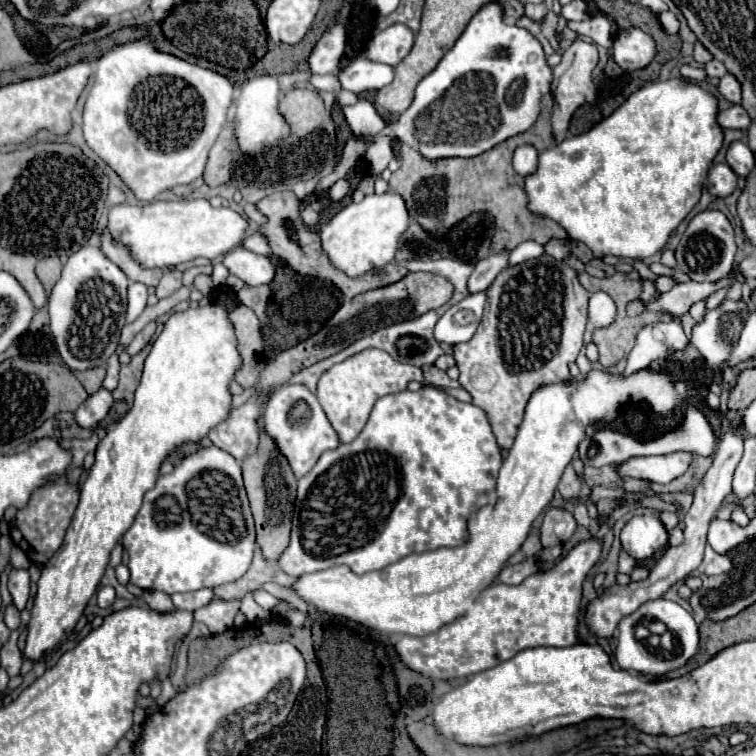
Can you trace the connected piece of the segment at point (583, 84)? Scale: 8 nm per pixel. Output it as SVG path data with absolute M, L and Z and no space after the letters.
M577 39L571 43L571 47L563 53L563 61L553 67L553 97L555 97L555 107L553 107L553 131L557 141L565 137L565 131L569 127L571 115L583 105L583 103L593 103L599 99L599 91L591 79L593 69L597 67L597 47L593 43L587 43L583 39Z

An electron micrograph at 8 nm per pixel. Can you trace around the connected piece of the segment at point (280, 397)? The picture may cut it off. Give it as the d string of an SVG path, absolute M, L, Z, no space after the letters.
M283 385L269 397L269 403L265 407L265 431L277 441L295 477L307 475L323 451L339 447L337 431L325 417L317 397L305 385Z

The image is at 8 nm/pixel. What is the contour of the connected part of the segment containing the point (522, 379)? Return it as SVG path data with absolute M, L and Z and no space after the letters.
M549 255L535 261L525 261L503 269L487 289L487 307L483 321L469 343L455 345L453 357L461 371L459 383L471 395L471 403L487 413L491 431L497 439L499 449L509 449L523 421L523 411L529 397L543 385L569 383L569 363L575 363L579 349L583 347L583 333L587 323L587 301L589 293L577 281L577 273Z

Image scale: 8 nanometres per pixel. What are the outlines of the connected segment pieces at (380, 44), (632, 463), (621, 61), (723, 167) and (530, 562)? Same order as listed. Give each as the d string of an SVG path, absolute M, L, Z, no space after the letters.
M391 25L387 29L383 29L381 33L377 33L367 49L365 49L365 57L377 63L385 63L385 65L397 65L413 47L413 33L411 29L407 29L405 25Z
M671 453L671 455L657 455L657 457L633 457L617 465L619 477L635 477L647 479L653 483L669 483L675 477L683 475L693 457L691 453Z
M627 29L615 39L613 47L613 59L615 63L625 69L625 71L635 71L647 67L655 55L657 55L657 45L651 35L643 33L641 29Z
M717 163L711 167L705 185L711 195L727 197L737 189L737 175L727 163Z
M529 558L519 564L506 565L499 574L499 581L509 585L519 585L528 576L539 571L537 560Z

